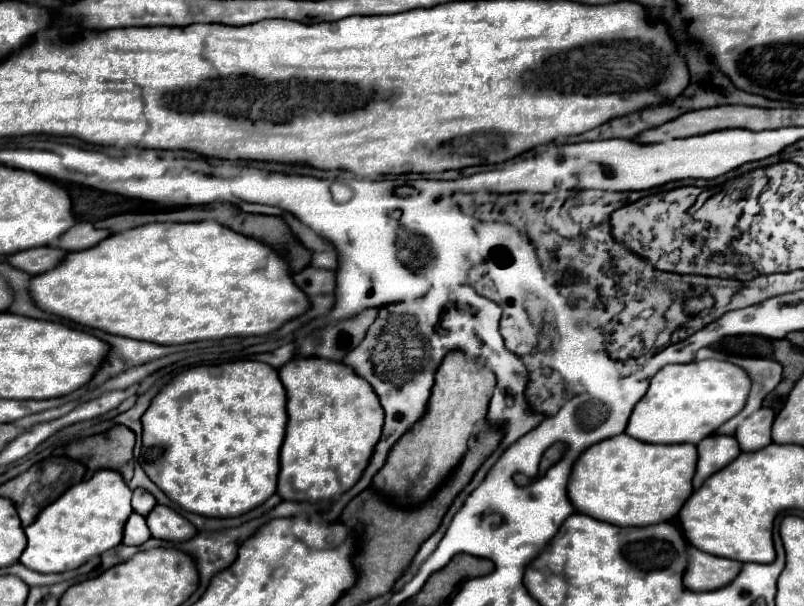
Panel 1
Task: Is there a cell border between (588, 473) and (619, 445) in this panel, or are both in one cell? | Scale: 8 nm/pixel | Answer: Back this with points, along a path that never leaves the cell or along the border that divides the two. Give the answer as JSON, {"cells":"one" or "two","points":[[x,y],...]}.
{"cells":"one","points":[[599,457]]}

